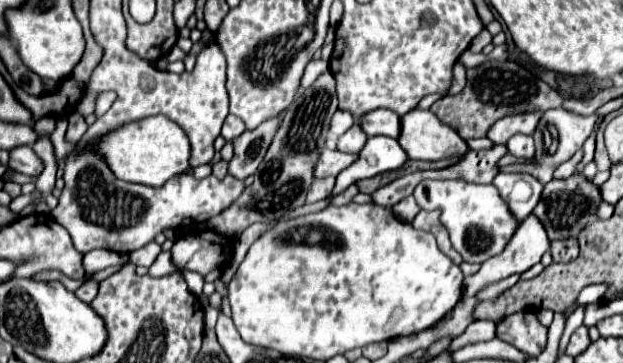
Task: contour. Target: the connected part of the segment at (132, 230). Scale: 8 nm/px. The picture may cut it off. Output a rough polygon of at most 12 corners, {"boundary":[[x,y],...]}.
{"boundary":[[97,150],[67,158],[51,216],[79,252],[129,254],[207,222],[233,176],[123,182]]}

